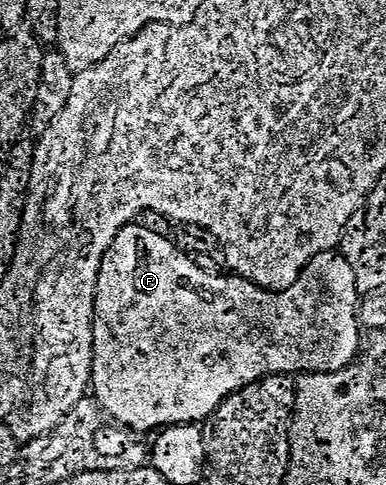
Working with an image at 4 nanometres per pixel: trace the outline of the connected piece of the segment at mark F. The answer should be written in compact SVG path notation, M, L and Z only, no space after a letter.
M136 223L124 225L114 237L114 241L108 247L108 251L100 263L100 275L94 296L92 396L97 401L98 408L106 414L111 422L138 435L146 435L142 433L150 432L153 434L163 427L172 425L202 423L214 414L216 407L220 407L220 403L224 403L224 399L228 399L236 391L240 391L265 377L275 377L277 373L287 375L335 373L354 364L364 345L364 337L362 341L364 333L358 323L360 290L356 283L356 275L352 275L352 267L348 267L346 258L342 256L341 252L331 251L316 255L316 259L312 259L308 263L308 267L298 276L296 283L292 283L292 287L275 291L261 289L260 286L253 285L251 281L245 281L237 275L217 277L216 274L201 269L188 254L181 253L172 242L170 237L156 235L156 231L148 231Z

